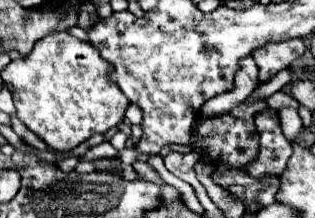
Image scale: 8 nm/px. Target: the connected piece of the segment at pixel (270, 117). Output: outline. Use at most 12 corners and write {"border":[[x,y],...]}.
{"border":[[268,108],[254,116],[256,160],[238,170],[256,180],[280,176],[292,144]]}

